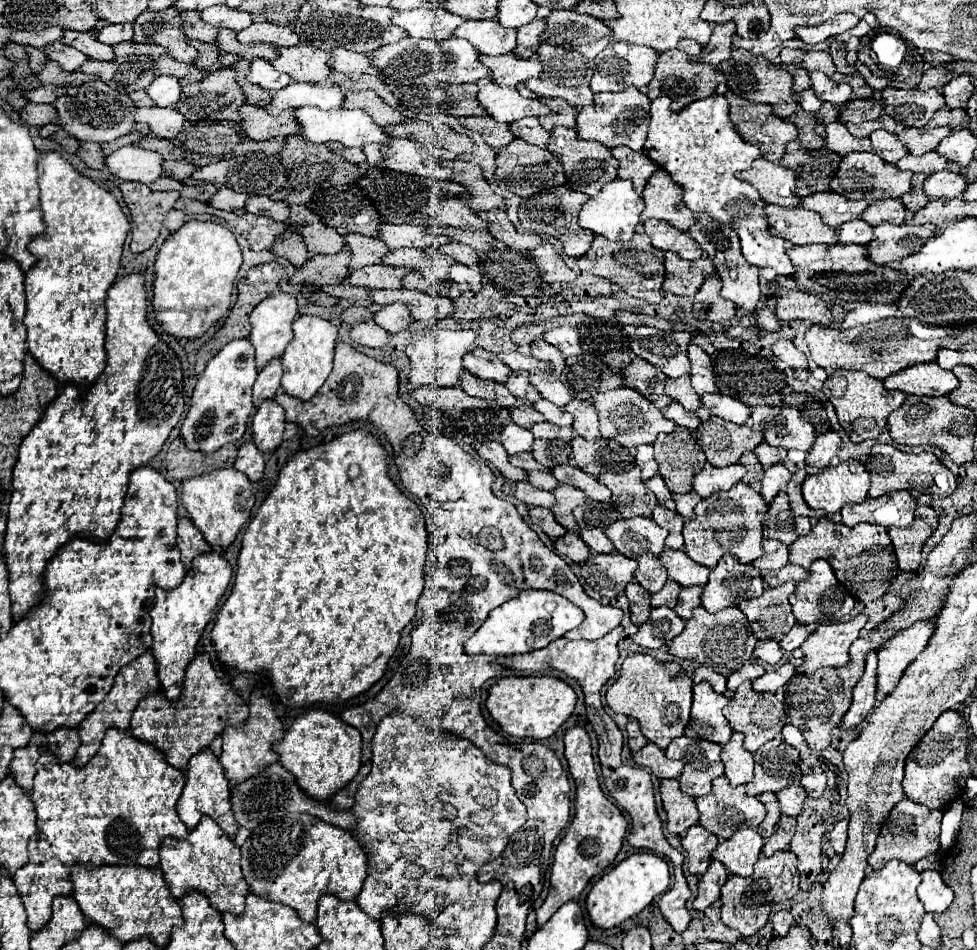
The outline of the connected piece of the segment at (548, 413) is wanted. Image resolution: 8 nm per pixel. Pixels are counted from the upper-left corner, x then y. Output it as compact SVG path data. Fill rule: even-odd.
M541 398L541 400L533 402L533 406L535 406L537 412L543 414L543 418L545 418L547 422L557 424L557 426L571 426L571 414L569 414L569 412L563 412L563 408L551 404L549 400L543 400L543 398Z

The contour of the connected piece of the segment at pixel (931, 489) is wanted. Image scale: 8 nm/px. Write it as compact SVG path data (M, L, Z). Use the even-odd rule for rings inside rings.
M875 444L869 452L869 458L865 462L865 470L871 476L871 488L869 496L879 498L887 492L895 490L909 490L913 498L919 498L921 494L937 494L937 496L951 496L955 490L955 476L949 468L945 468L935 454L921 452L921 454L905 454L889 444Z

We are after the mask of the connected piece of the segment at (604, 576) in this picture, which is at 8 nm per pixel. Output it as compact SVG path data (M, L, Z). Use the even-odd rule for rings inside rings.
M619 552L589 554L581 564L583 580L601 596L615 598L633 580L635 560L625 558Z

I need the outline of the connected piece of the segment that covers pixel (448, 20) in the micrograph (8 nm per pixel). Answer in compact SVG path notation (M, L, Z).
M415 8L415 10L405 10L395 14L391 22L403 28L413 38L445 40L445 38L451 38L451 32L463 22L463 18L449 14L445 10Z

